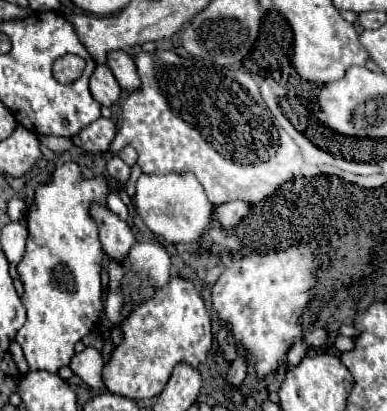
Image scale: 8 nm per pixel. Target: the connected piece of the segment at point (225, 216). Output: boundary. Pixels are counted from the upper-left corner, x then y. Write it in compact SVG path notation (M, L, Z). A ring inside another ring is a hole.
M233 200L233 202L225 202L225 204L217 206L217 218L225 230L235 228L247 212L249 212L249 204L241 202L241 200Z

